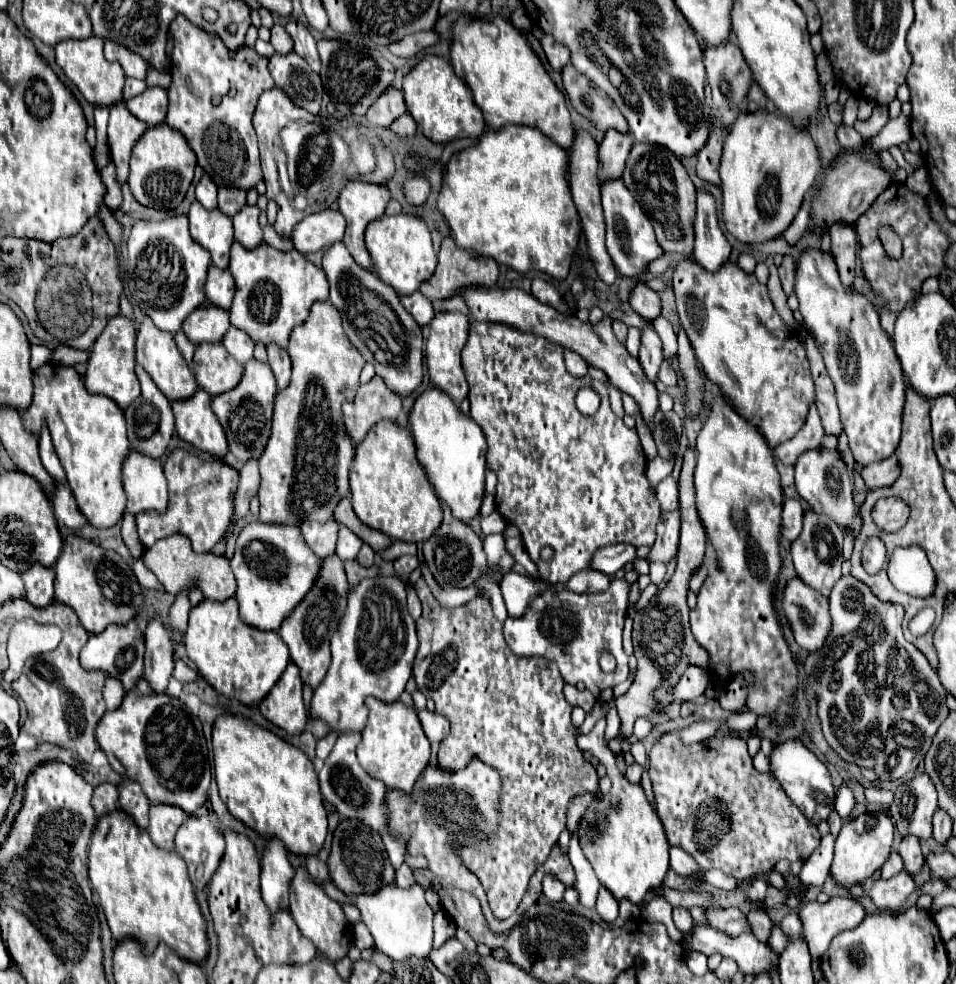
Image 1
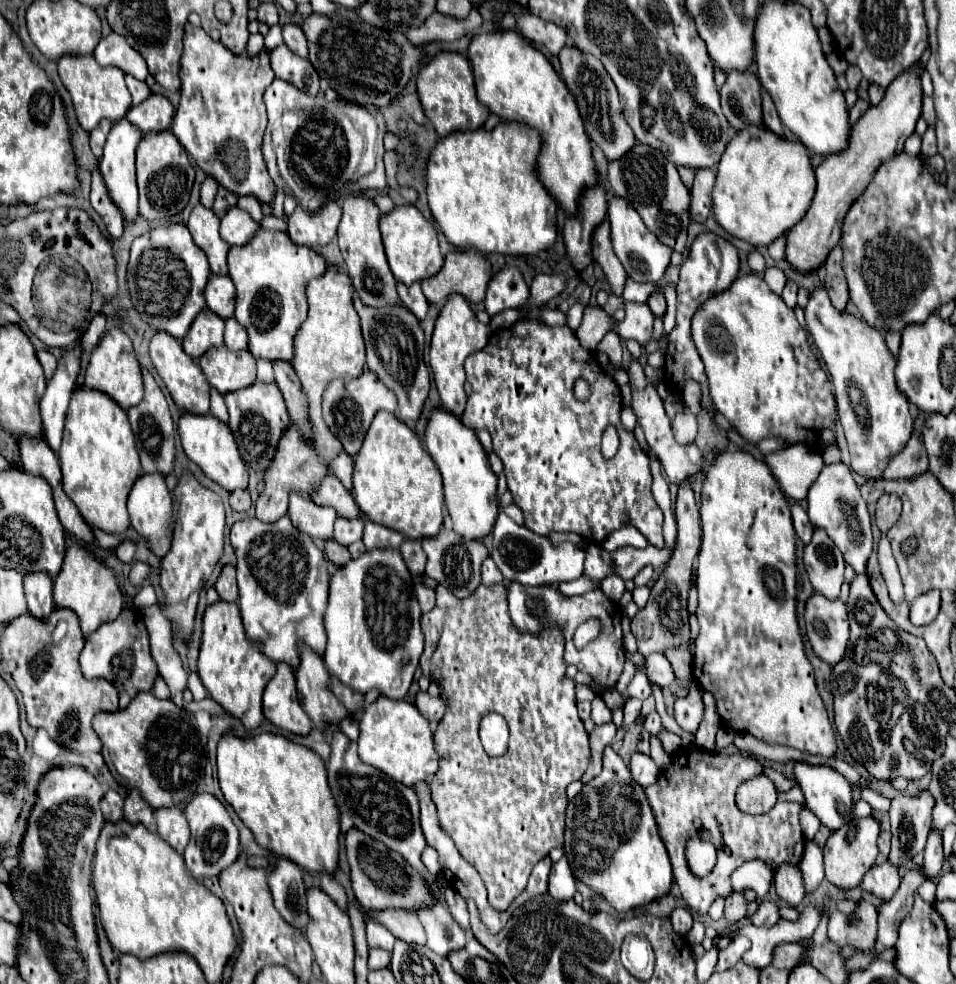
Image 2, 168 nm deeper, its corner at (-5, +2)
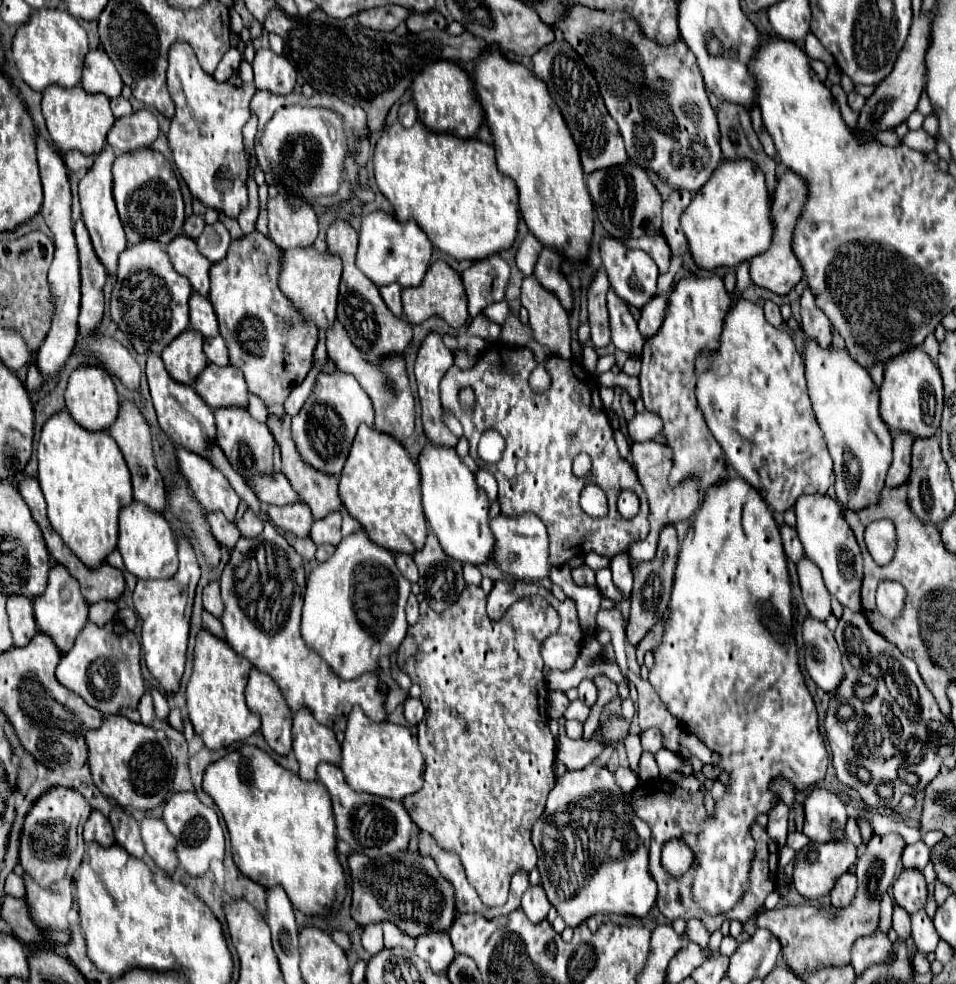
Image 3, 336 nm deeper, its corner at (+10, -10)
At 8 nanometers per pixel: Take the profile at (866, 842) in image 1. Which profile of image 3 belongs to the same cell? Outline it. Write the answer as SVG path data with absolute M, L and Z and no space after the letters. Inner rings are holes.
M823 842L823 844L807 844L799 854L793 870L793 886L805 898L821 898L833 890L837 878L845 874L857 862L857 848L851 842Z

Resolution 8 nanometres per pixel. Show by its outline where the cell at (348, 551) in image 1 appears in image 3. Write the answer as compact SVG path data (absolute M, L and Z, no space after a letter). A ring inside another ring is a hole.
M337 510L333 514L327 514L321 520L315 520L313 528L311 528L311 540L317 546L323 546L323 544L337 546L341 542L341 522L343 522L343 512L341 510Z

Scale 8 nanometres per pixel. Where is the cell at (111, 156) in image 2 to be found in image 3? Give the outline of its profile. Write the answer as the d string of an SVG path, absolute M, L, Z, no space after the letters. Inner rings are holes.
M107 144L105 150L101 150L101 154L95 156L95 164L87 170L87 174L79 182L79 198L81 198L83 222L85 222L87 230L89 230L93 248L95 248L99 260L103 262L105 270L109 274L117 272L117 256L119 256L119 252L123 252L127 248L125 230L123 230L123 224L119 220L117 204L115 204L115 198L113 198L113 174L111 174L113 160L115 160L115 150Z

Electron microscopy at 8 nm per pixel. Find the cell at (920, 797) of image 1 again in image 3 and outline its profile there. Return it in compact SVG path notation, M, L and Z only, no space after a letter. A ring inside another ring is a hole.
M887 834L887 836L873 836L869 840L867 850L859 856L855 876L859 880L857 900L849 908L831 908L823 912L813 906L787 906L765 910L755 918L757 928L771 930L783 944L783 956L789 968L799 968L799 958L819 958L823 966L845 966L849 964L849 952L857 938L869 936L875 932L879 922L879 900L881 894L889 890L895 880L895 868L901 862L901 854L905 850L905 840L901 834ZM821 930L821 932L819 932ZM807 932L817 934L807 934Z

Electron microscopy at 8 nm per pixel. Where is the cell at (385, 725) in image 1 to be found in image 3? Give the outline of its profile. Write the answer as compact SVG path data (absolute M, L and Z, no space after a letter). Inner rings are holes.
M355 706L347 720L339 768L343 770L345 780L355 790L369 792L381 798L403 800L405 796L421 790L425 762L409 728L393 722L375 722L359 706Z

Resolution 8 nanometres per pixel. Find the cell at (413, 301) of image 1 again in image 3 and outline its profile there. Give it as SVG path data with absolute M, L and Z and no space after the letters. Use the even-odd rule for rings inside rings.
M389 284L389 286L383 286L381 288L381 296L383 296L383 300L385 300L385 304L387 304L387 308L399 318L399 316L403 316L403 302L401 302L401 286L393 286L393 284Z

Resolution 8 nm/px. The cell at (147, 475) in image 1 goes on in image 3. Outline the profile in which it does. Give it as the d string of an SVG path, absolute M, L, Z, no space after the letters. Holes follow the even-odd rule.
M133 500L119 514L119 544L125 568L137 578L171 578L177 572L177 546L173 530L161 512L149 510L145 504Z

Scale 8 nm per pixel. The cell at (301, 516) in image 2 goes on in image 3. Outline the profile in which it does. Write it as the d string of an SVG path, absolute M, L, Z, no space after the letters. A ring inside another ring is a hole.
M305 502L293 506L269 506L267 514L279 530L291 532L297 538L309 538L313 514L309 512L309 506L305 506Z

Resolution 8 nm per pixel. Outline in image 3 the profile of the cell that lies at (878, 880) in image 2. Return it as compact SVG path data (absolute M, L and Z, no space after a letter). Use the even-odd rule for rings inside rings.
M845 872L831 890L831 902L837 908L847 908L853 904L855 896L857 896L857 878L853 872Z

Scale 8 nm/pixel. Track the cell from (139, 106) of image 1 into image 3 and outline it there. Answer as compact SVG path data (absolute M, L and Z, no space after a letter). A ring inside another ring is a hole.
M137 110L125 118L117 118L107 142L115 152L131 152L151 146L159 136L159 124L149 110Z

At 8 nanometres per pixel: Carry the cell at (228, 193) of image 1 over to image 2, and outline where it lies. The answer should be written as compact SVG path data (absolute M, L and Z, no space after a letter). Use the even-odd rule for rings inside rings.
M218 188L218 194L216 194L216 200L214 200L212 212L214 212L218 218L222 218L230 208L236 206L236 200L238 200L236 194L232 194L232 192L224 190L224 188Z

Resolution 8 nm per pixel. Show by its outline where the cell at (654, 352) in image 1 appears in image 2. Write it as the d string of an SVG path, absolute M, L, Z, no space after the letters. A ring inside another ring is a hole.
M628 302L626 304L626 318L618 324L618 334L622 338L632 338L640 346L646 346L650 342L654 314L646 304Z

